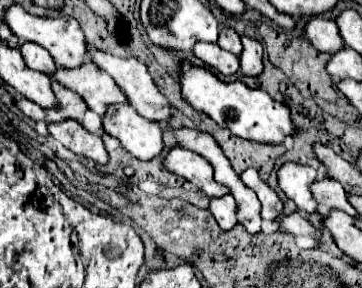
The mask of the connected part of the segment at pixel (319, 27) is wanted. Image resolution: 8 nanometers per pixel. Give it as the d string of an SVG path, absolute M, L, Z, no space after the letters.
M322 16L312 18L306 24L304 34L316 46L316 50L326 52L326 54L334 54L334 52L338 52L344 46L344 42L342 42L342 38L338 34L336 22L334 20L326 20Z

